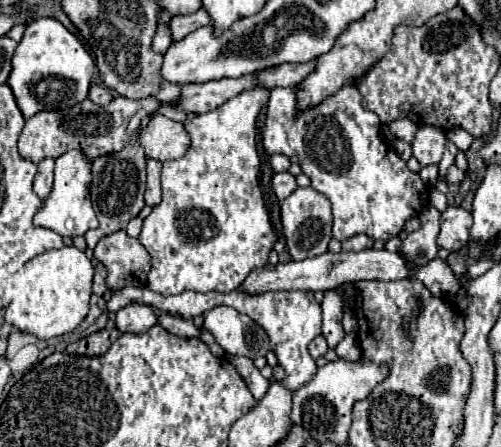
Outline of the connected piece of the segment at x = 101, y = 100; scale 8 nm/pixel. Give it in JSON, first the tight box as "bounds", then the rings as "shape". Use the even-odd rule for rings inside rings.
{"bounds":[89,84,113,106],"shape":[[[93,84],[89,88],[89,100],[95,102],[95,104],[99,104],[99,106],[105,106],[109,100],[113,100],[113,94],[111,94],[109,88],[103,88],[103,86]]]}

